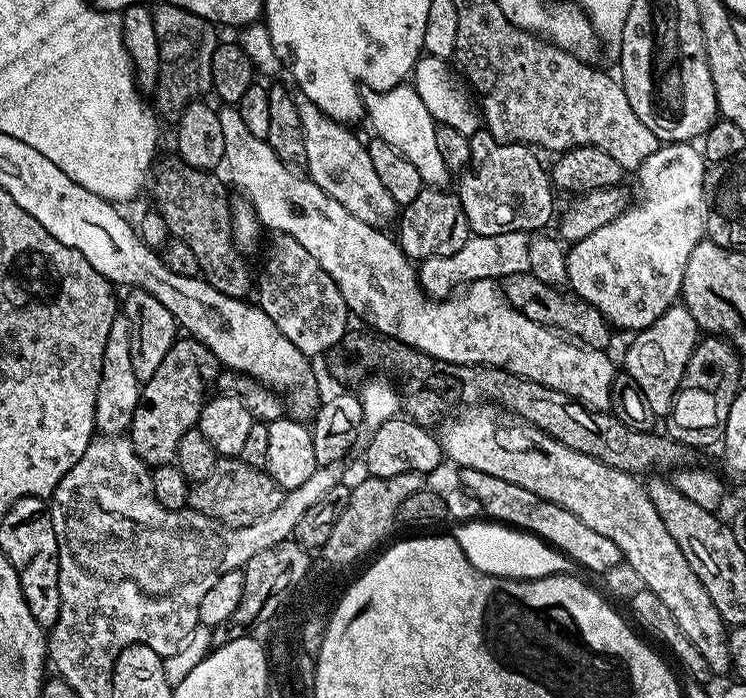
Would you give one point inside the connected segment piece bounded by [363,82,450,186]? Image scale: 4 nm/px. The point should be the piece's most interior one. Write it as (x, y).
(398, 116)

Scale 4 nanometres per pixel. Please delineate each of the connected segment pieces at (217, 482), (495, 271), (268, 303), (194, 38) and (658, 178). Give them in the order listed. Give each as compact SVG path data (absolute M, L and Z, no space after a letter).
M220 458L207 478L189 487L188 508L231 528L241 528L278 510L284 501L284 494L285 489L280 488L264 468L254 468L239 458Z
M527 232L490 234L489 236L469 235L466 246L462 246L462 250L454 250L454 254L419 261L418 279L421 289L429 297L447 298L476 280L499 281L505 276L522 274L527 272L530 266L531 245L532 240Z
M277 235L273 240L276 241L264 260L264 273L258 276L258 306L270 318L270 322L274 322L274 326L278 326L278 330L282 330L282 334L286 334L286 338L290 338L290 342L294 342L294 346L302 350L304 356L323 357L329 349L337 347L349 331L350 313L346 302L338 286L334 286L334 278L330 278L330 274L326 274L326 270L322 270L318 262L314 262L314 257L301 244L294 242L294 238Z
M171 2L153 7L151 13L160 51L158 78L154 89L155 111L176 118L185 106L201 95L203 88L212 83L212 55L218 43L217 29L208 21L190 14L190 10L182 10Z
M661 143L660 148L635 169L640 201L637 199L620 217L567 249L567 287L598 309L613 329L625 328L628 334L640 332L658 322L658 318L681 299L690 254L706 236L708 200L704 197L704 179L708 170L704 153L695 143Z

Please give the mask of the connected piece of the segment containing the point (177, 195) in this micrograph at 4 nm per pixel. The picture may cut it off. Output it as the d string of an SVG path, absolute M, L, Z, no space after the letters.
M171 159L161 166L160 173L158 168L150 180L155 211L162 214L169 233L190 246L200 268L199 275L206 283L227 296L247 297L251 288L253 291L254 276L248 273L249 261L232 241L229 185L223 179L220 181L215 171L197 172L183 160Z

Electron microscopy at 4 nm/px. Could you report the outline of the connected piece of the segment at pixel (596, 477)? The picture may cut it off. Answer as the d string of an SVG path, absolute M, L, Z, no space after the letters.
M485 402L479 406L473 406L461 411L457 416L460 416L457 420L445 419L439 425L441 428L438 428L440 447L444 449L445 457L449 461L453 460L456 463L455 467L457 469L482 470L482 474L494 474L494 478L506 478L506 482L514 482L514 486L522 486L522 490L530 490L530 494L538 494L538 498L546 498L546 502L554 502L566 510L570 510L570 514L574 514L574 518L582 518L582 522L586 522L586 526L590 526L590 530L598 530L598 534L610 538L610 542L614 542L614 546L618 546L622 560L629 563L635 569L635 572L639 573L645 588L649 588L651 592L658 594L658 598L662 598L662 602L666 602L666 607L670 609L670 614L674 614L674 622L678 622L682 634L686 634L686 638L690 638L690 642L696 647L698 654L702 654L702 658L706 658L706 666L710 666L713 674L720 674L720 672L724 671L727 673L729 671L728 632L726 631L723 618L718 614L718 606L714 606L714 602L710 602L710 594L706 594L706 586L702 586L702 582L698 582L698 574L694 574L694 570L690 570L690 562L686 562L686 554L682 554L682 550L678 550L678 542L674 542L674 538L670 538L670 530L666 530L666 525L662 523L662 518L658 518L658 510L654 506L654 502L650 502L647 487L643 483L639 484L636 481L639 479L633 473L614 470L586 454L578 454L578 450L570 450L570 446L562 446L562 442L558 442L554 438L550 438L550 434L538 430L538 426L518 418L512 412L505 410L505 408L496 407L495 404Z

